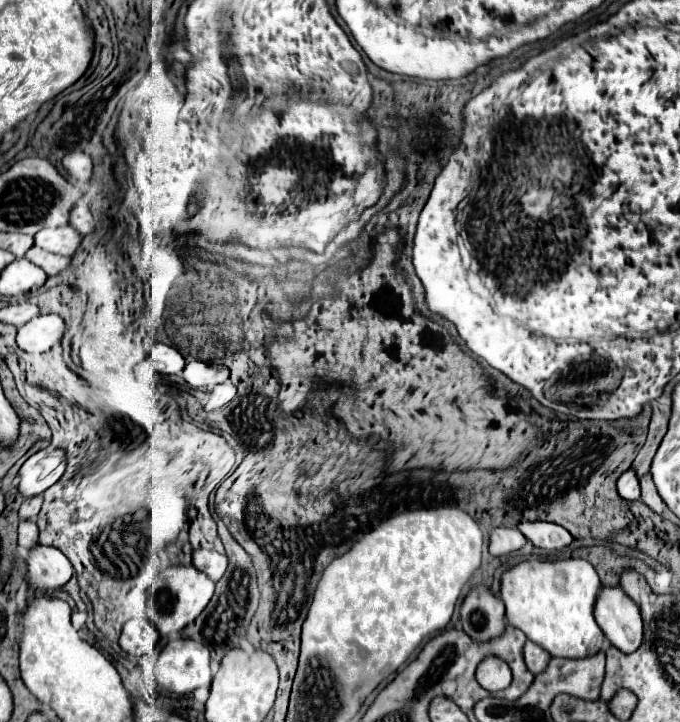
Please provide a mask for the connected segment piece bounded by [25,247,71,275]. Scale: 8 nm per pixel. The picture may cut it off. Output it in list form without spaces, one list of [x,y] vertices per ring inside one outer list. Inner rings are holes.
[[[33,247],[25,259],[33,261],[35,265],[39,265],[47,275],[59,275],[61,271],[65,271],[69,265],[71,265],[71,257],[63,257],[63,255],[55,255],[55,253],[49,253],[45,249],[37,249]]]

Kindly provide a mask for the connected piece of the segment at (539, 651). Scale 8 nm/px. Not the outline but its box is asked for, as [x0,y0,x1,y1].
[523,641,551,675]

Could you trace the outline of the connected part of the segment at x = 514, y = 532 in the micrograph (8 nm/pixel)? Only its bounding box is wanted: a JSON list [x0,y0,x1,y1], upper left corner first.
[489,529,527,555]

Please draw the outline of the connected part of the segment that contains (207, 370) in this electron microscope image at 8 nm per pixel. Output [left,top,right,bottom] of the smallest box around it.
[185,361,229,387]

